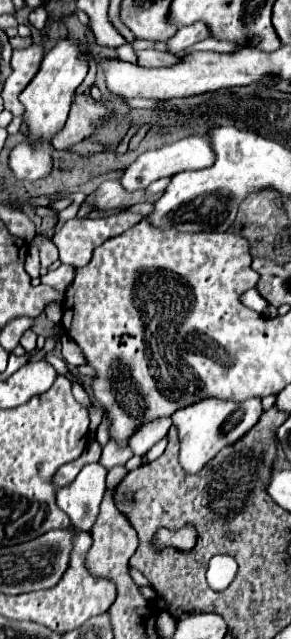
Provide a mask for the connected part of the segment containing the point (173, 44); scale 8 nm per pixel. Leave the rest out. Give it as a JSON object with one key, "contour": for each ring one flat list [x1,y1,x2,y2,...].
{"contour":[[202,21,188,25,188,27,180,27,178,33,168,41,170,53,178,53,178,51,182,51,182,49,206,39,206,37,210,37,210,31,206,29,206,23,202,23]]}

